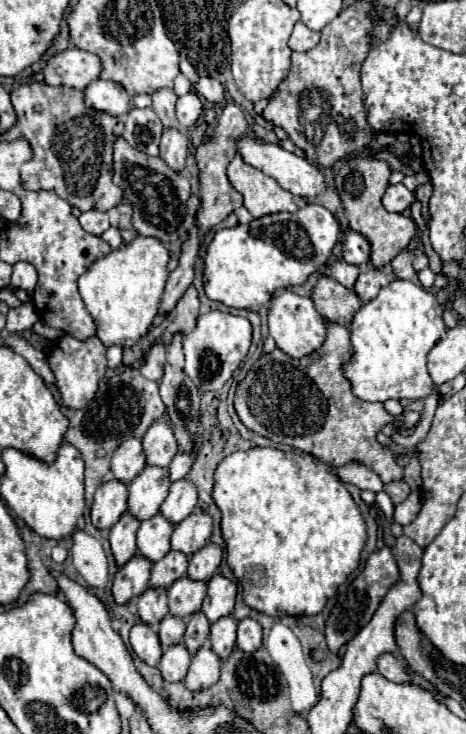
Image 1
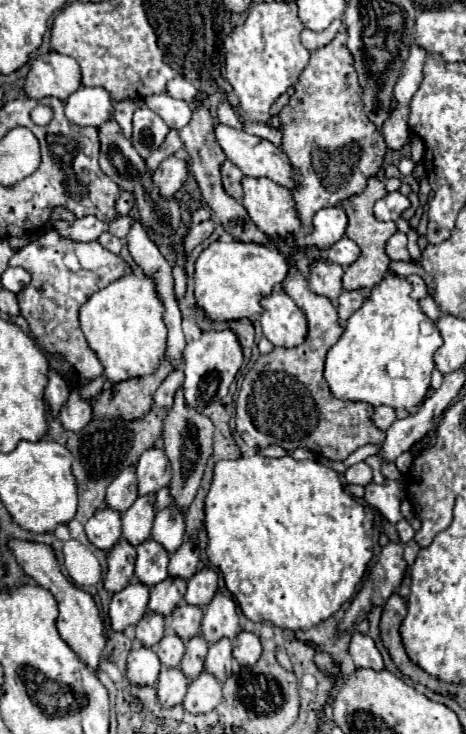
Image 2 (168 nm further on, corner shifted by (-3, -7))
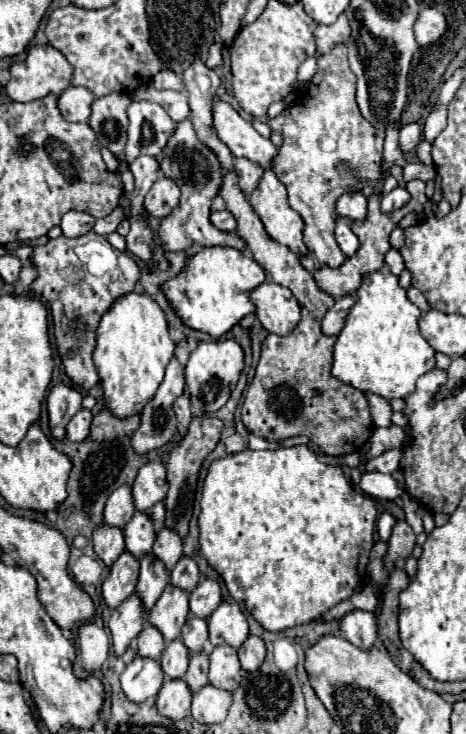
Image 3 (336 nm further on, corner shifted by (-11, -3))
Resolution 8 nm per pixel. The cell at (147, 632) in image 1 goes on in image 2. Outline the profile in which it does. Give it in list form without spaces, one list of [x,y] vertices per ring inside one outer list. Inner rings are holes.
[[[134,644],[128,654],[128,678],[132,684],[156,684],[160,674],[160,658],[144,644]]]

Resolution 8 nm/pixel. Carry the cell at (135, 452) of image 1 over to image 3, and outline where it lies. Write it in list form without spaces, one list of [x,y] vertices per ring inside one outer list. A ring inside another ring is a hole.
[[[120,486],[106,502],[104,508],[104,524],[114,528],[124,528],[128,520],[134,516],[132,508],[132,490],[130,486]]]

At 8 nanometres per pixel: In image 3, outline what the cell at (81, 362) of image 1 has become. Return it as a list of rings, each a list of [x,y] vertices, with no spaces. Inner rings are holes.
[[[80,410],[76,412],[76,416],[68,422],[66,426],[66,438],[72,442],[82,442],[88,438],[90,432],[90,424],[92,424],[92,414],[90,410]]]

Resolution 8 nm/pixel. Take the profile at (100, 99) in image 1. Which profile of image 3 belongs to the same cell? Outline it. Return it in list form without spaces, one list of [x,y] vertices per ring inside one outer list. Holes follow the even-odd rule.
[[[70,86],[58,96],[58,110],[68,122],[86,122],[90,116],[90,104],[94,96],[88,88]]]

